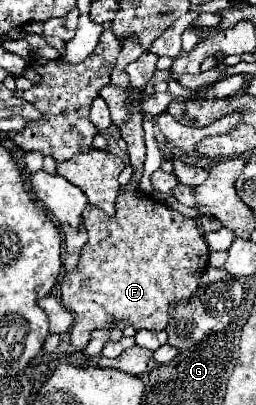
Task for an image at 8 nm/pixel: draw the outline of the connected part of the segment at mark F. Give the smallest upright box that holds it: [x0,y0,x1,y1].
[61,189,209,351]

